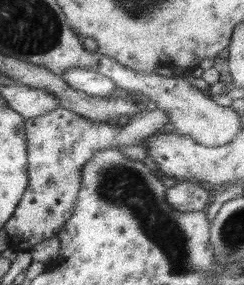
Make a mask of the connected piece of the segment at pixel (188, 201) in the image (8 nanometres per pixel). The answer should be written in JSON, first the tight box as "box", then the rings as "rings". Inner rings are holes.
{"box":[166,181,213,211],"rings":[[[179,181],[173,184],[173,187],[167,188],[166,200],[175,211],[201,211],[204,209],[205,205],[209,203],[209,194],[211,193],[213,193],[213,191],[208,190],[208,186],[201,183]]]}

